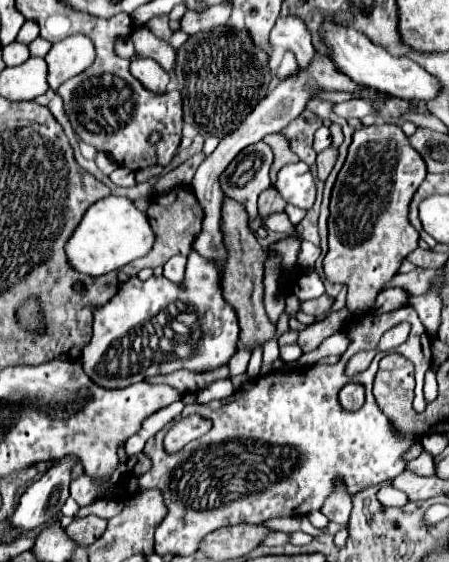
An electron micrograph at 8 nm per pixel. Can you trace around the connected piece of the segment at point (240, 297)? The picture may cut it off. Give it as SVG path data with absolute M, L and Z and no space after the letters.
M223 197L221 231L223 231L225 249L227 249L227 259L223 265L223 281L221 281L225 285L223 297L235 307L239 315L241 343L247 349L253 349L255 345L263 347L271 337L275 337L275 327L269 321L263 307L263 271L265 271L267 251L257 243L253 231L247 227L247 211L243 203L237 203L231 197Z

